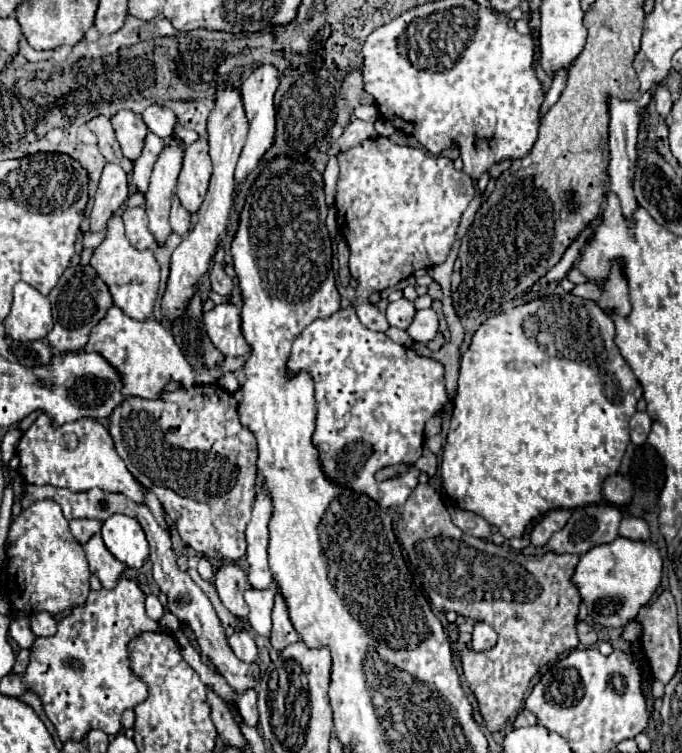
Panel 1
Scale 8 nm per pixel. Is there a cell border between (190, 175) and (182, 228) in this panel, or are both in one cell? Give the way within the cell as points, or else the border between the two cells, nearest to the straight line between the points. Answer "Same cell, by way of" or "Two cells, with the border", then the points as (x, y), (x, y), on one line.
Two cells, with the border (175, 193), (179, 197), (180, 203), (194, 217)

